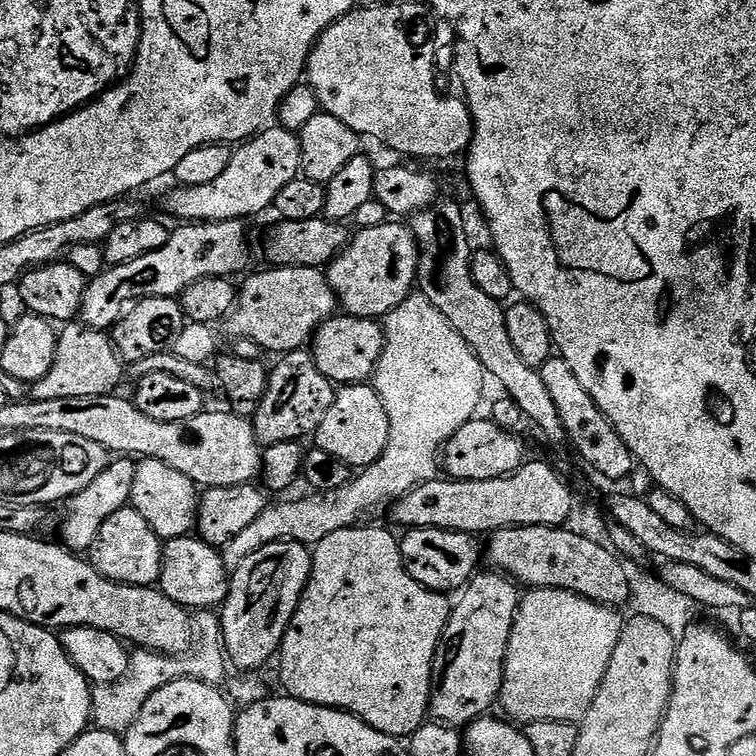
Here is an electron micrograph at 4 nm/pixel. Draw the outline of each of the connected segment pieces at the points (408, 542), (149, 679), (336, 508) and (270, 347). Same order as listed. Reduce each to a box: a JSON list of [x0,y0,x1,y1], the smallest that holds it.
[[399,528,482,594],[93,610,228,733],[222,294,486,570],[226,266,338,354]]

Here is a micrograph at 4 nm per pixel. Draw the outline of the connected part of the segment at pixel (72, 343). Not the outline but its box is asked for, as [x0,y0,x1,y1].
[30,322,126,399]

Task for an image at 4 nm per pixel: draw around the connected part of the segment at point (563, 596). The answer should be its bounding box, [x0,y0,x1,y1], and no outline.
[499,588,625,726]

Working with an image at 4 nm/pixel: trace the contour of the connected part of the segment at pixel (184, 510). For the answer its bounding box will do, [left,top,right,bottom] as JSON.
[131,459,200,542]

